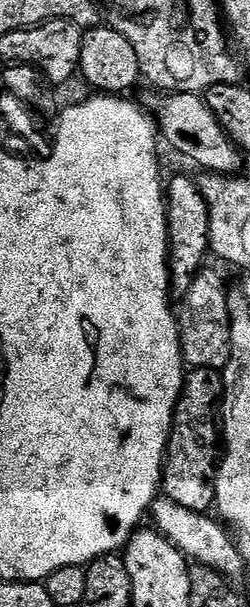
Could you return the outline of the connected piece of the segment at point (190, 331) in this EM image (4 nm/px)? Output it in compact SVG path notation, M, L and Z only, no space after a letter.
M203 269L198 274L196 281L192 281L192 289L188 289L186 298L181 300L176 318L178 329L182 332L182 358L191 368L221 371L228 365L232 349L228 286L216 272Z

